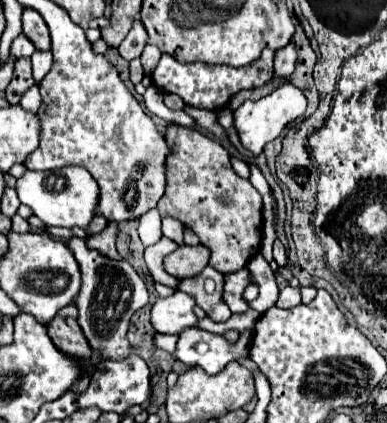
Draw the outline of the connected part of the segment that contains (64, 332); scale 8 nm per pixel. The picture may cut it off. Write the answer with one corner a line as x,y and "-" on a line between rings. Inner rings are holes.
75,305
59,309
57,315
47,323
47,333
53,337
57,347
65,349
65,353
73,353
73,357
81,353
81,357
85,357
85,353
91,353
91,347
77,323
77,313
79,311

